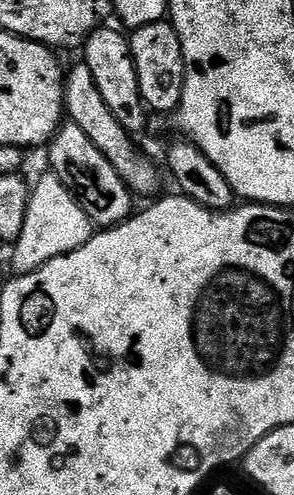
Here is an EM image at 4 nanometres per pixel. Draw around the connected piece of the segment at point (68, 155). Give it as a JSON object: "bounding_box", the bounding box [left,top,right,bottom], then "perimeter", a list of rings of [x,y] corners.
{"bounding_box":[46,122,133,229],"perimeter":[[[71,122],[65,123],[52,137],[46,151],[48,164],[52,167],[49,169],[75,194],[76,201],[80,203],[82,210],[86,210],[86,214],[97,229],[113,228],[115,224],[120,224],[133,215],[132,189],[124,185],[118,170],[114,170],[106,154],[102,154],[102,150],[98,150],[98,146],[90,142],[82,126]]]}

